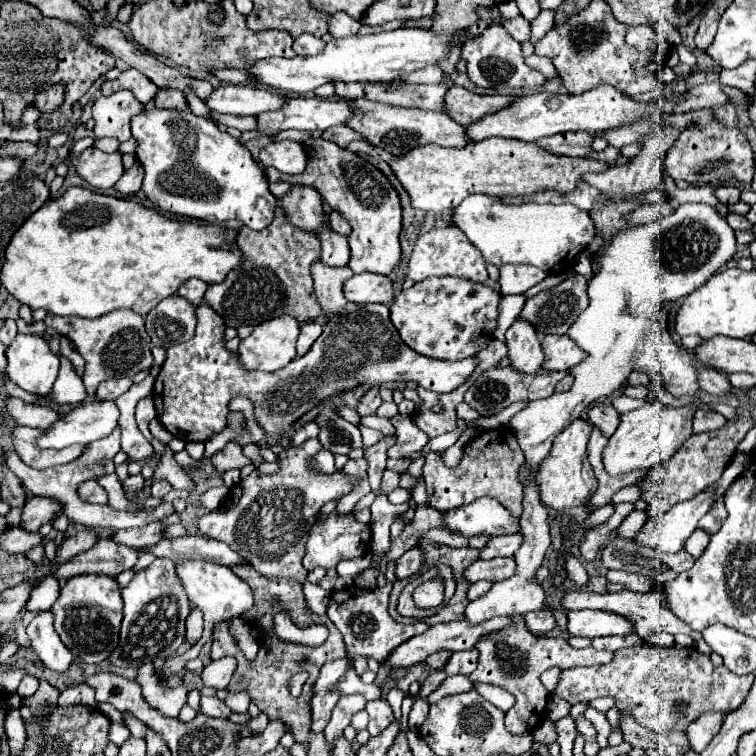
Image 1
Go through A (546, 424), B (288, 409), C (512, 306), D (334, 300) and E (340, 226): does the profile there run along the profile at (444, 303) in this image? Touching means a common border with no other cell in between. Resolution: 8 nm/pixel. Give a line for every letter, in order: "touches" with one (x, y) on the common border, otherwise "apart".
A: apart
B: touches (414, 350)
C: touches (497, 317)
D: apart
E: apart

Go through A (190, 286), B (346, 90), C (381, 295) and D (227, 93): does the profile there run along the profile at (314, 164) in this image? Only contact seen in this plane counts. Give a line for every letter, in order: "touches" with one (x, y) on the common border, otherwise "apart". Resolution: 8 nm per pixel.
A: apart
B: apart
C: touches (372, 272)
D: apart

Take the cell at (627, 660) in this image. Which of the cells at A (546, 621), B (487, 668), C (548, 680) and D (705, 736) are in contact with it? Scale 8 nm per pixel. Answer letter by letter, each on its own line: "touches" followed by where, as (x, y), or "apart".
A: apart
B: touches (591, 665)
C: touches (557, 681)
D: touches (703, 714)

